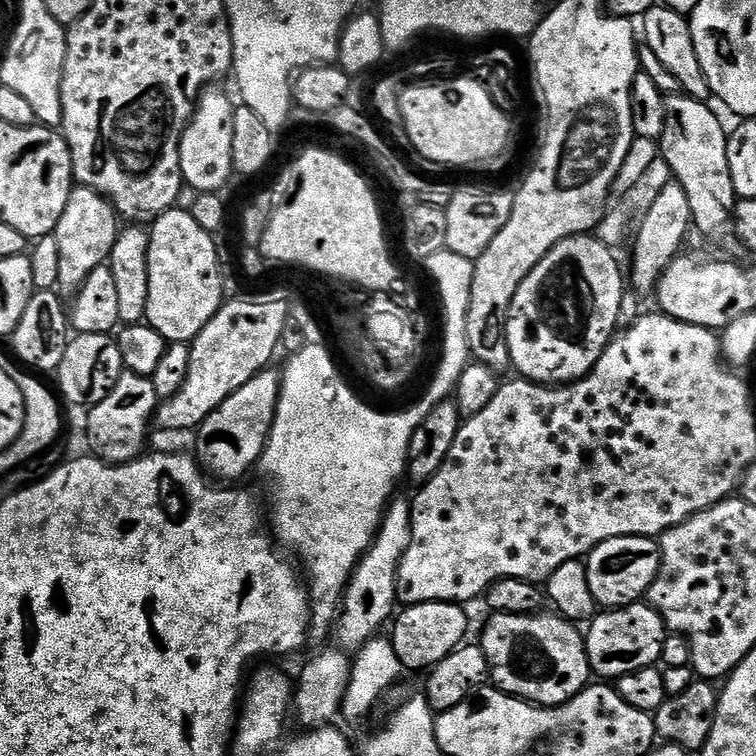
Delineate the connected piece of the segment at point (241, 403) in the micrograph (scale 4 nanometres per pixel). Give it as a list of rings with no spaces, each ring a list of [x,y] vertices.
[[[265,370],[250,378],[246,386],[230,394],[230,398],[226,398],[226,402],[222,402],[222,406],[211,412],[200,425],[194,456],[209,477],[220,482],[236,482],[239,476],[246,475],[252,467],[255,469],[259,465],[280,401],[282,376],[279,371],[272,371]]]

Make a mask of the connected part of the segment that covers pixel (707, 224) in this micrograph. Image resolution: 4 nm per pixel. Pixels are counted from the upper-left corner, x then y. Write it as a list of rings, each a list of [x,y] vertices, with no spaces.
[[[677,94],[664,102],[664,132],[660,135],[659,155],[670,166],[675,183],[686,190],[695,231],[704,236],[720,236],[729,231],[734,220],[738,197],[730,182],[728,132],[724,124],[708,109],[709,105],[693,96]]]

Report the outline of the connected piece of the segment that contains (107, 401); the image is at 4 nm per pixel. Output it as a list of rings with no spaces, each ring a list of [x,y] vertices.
[[[125,372],[120,380],[93,408],[87,409],[88,444],[91,455],[107,464],[128,464],[145,455],[144,443],[148,440],[148,427],[153,427],[158,407],[154,382],[147,376]]]

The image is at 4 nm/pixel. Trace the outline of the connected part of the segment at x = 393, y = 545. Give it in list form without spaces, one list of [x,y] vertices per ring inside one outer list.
[[[393,499],[388,507],[384,510],[384,518],[380,522],[380,528],[376,532],[376,536],[372,539],[372,545],[368,551],[364,553],[364,557],[360,559],[355,570],[352,572],[351,579],[348,580],[348,589],[344,591],[344,599],[342,607],[338,612],[338,619],[334,624],[334,632],[336,628],[336,648],[328,648],[325,652],[320,652],[304,669],[300,672],[300,684],[294,688],[294,716],[300,719],[301,729],[311,730],[313,728],[326,728],[333,723],[335,716],[341,715],[344,707],[344,695],[348,689],[348,680],[352,676],[351,655],[347,656],[344,652],[355,654],[371,642],[377,639],[380,627],[393,619],[394,613],[398,608],[396,598],[396,575],[398,574],[398,566],[402,562],[402,558],[406,554],[406,546],[410,544],[412,537],[412,506],[406,499]]]

